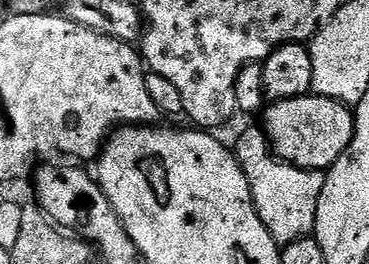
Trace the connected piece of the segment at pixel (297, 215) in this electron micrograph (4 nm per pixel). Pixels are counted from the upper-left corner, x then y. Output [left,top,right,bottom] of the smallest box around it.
[234,125,325,248]

